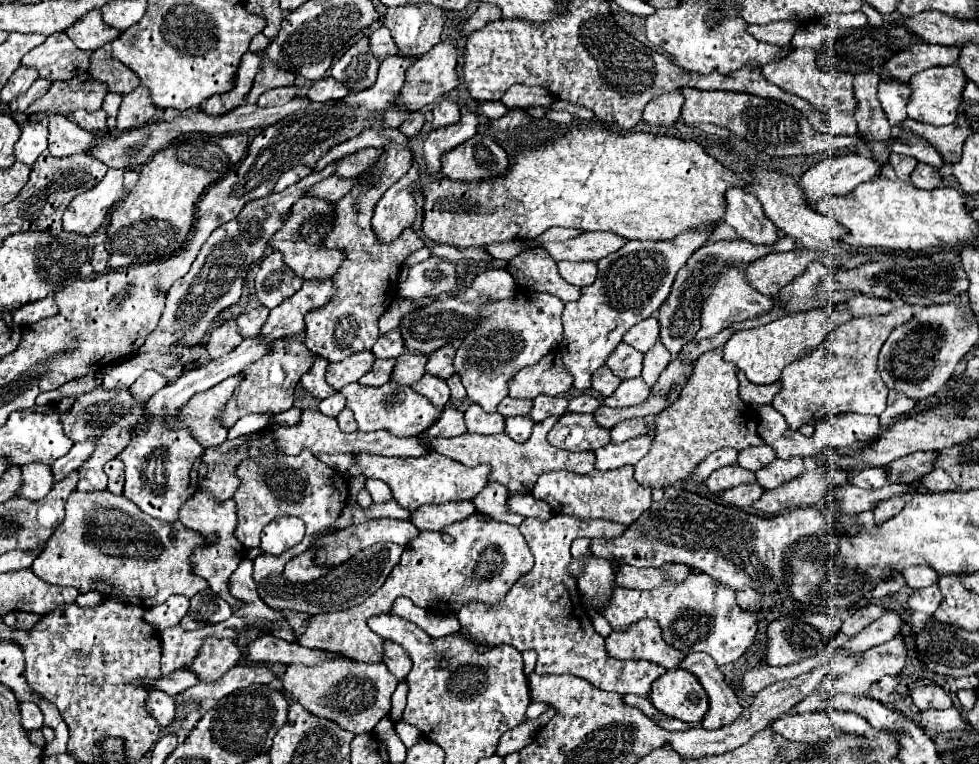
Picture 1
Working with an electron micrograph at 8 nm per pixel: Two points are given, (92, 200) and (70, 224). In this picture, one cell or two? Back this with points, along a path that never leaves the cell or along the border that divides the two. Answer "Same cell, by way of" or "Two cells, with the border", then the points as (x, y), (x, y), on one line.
Same cell, by way of (87, 217)

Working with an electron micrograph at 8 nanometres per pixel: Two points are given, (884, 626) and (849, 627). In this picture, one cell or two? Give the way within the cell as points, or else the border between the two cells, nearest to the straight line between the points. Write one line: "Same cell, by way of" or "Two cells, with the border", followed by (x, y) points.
Two cells, with the border (844, 639), (865, 630), (866, 626), (878, 620), (885, 610)

